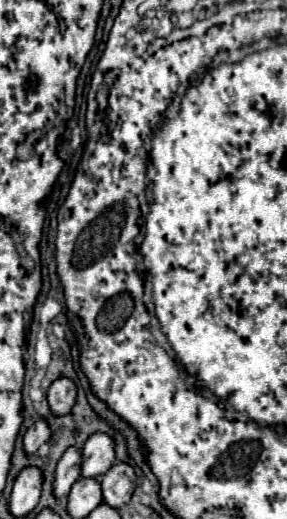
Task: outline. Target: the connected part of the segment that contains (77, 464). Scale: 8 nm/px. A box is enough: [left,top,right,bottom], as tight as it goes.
[54,446,82,498]

